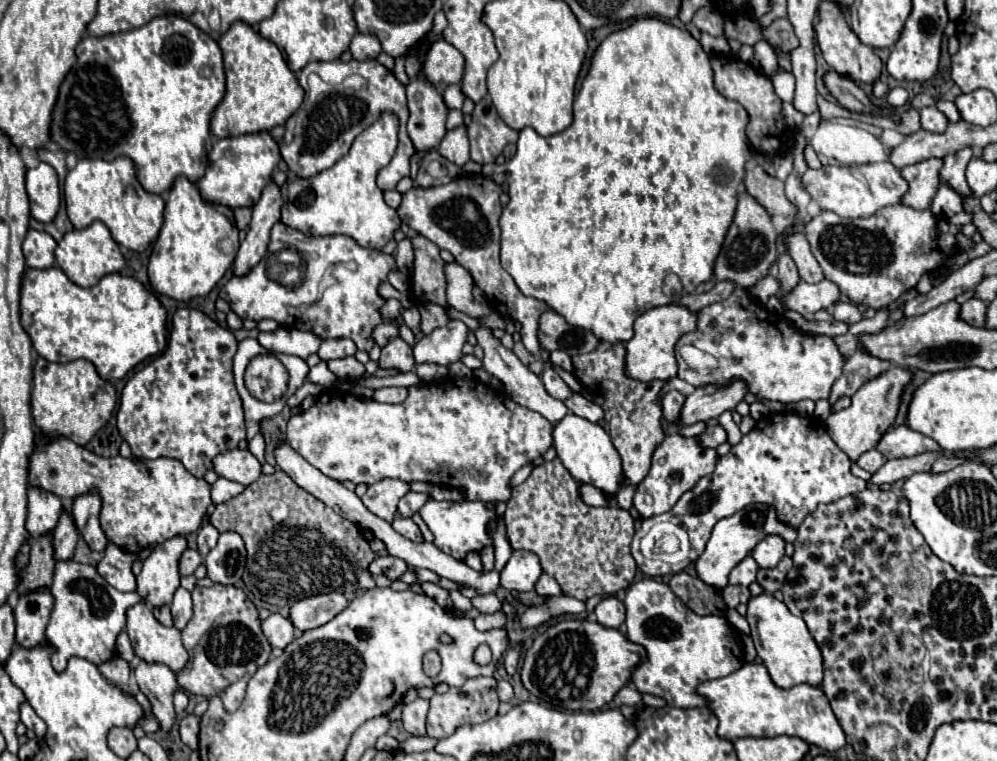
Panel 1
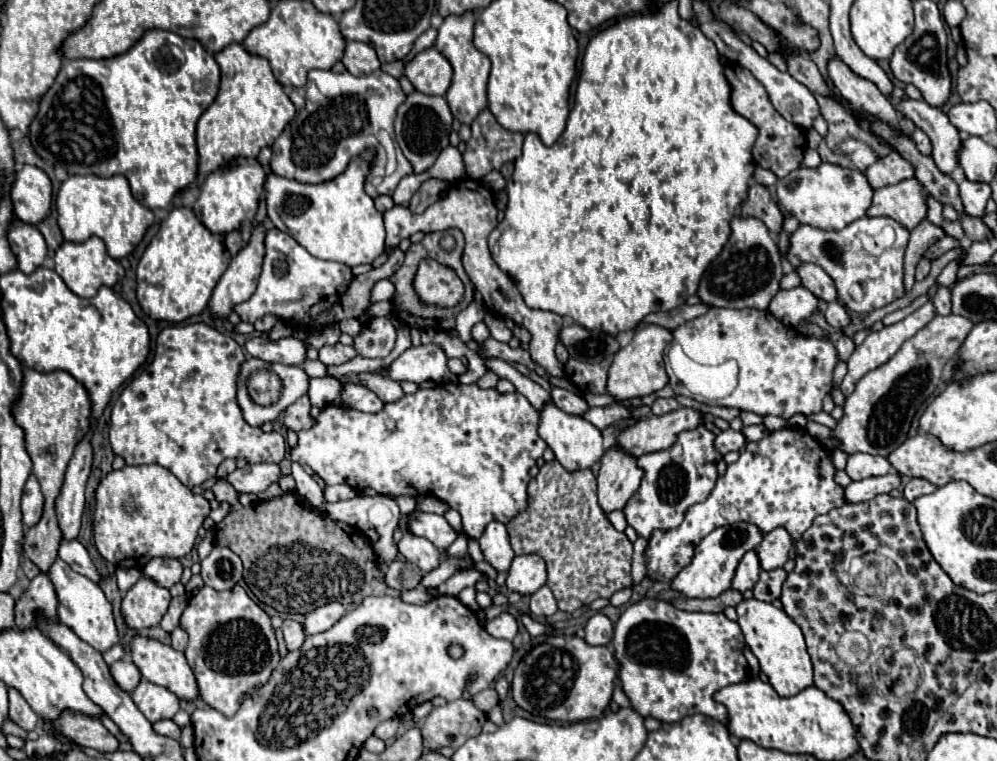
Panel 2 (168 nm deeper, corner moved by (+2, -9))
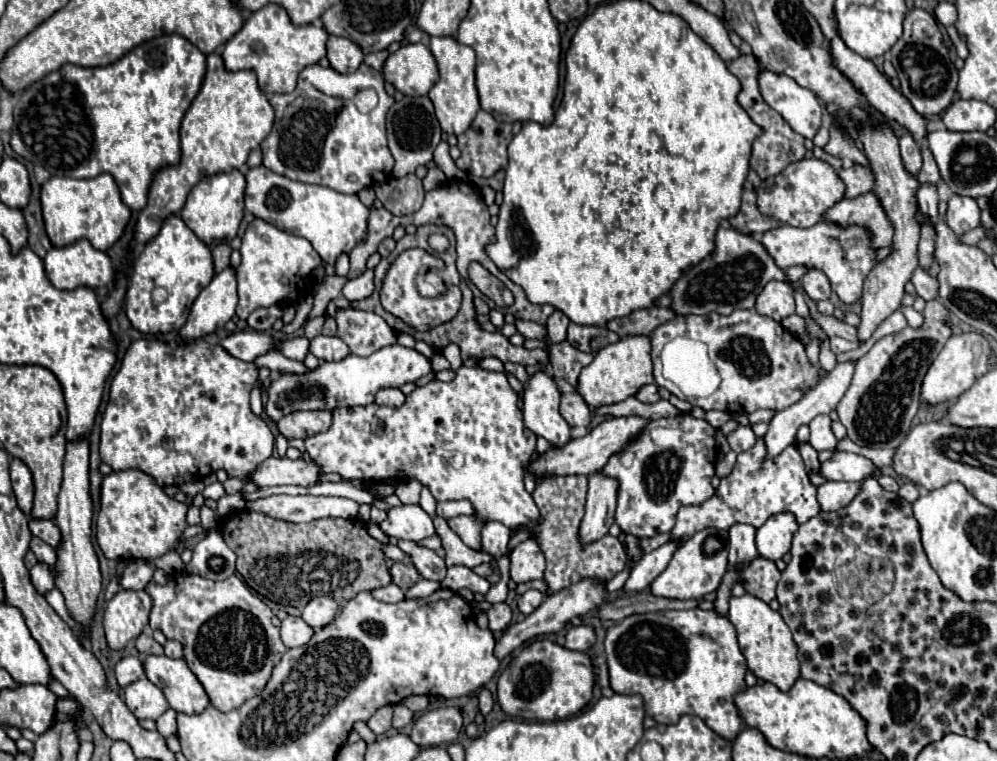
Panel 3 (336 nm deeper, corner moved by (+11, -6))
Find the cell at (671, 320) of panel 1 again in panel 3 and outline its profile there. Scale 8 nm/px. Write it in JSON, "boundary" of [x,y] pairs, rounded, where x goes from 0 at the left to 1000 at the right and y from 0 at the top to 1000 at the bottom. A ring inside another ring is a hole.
{"boundary":[[[632,440],[614,451],[598,464],[596,474],[584,485],[580,495],[580,516],[592,535],[614,532],[626,527],[628,522],[638,519],[646,506],[656,503],[654,495],[654,474],[652,474],[654,451],[648,440]]]}

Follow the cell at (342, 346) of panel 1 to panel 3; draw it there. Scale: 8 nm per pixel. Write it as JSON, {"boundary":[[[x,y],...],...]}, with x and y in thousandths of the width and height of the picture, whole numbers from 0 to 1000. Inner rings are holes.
{"boundary":[[[319,440],[311,448],[311,464],[315,464],[321,474],[343,474],[351,461],[341,443]]]}

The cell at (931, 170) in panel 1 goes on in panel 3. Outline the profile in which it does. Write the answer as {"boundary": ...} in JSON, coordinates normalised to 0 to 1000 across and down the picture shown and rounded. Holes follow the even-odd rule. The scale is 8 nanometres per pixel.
{"boundary":[[[877,251],[857,261],[845,261],[845,267],[828,277],[828,288],[837,288],[837,293],[865,293],[877,309],[877,325],[881,327],[891,325],[897,311],[897,296]]]}

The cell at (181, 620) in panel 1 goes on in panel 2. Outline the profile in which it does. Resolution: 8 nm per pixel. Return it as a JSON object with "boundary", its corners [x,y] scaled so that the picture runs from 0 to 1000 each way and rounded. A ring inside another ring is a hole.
{"boundary":[[[176,825],[174,830],[172,830],[172,841],[174,841],[174,852],[176,854],[180,854],[180,857],[184,857],[186,852],[188,852],[188,830],[186,828],[182,828],[182,825]]]}

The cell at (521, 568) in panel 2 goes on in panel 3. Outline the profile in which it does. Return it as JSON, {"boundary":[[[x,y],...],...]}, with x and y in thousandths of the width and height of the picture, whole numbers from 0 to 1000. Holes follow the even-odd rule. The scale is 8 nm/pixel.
{"boundary":[[[524,711],[516,719],[512,729],[512,758],[516,766],[530,766],[544,761],[546,756],[546,729],[536,711]]]}

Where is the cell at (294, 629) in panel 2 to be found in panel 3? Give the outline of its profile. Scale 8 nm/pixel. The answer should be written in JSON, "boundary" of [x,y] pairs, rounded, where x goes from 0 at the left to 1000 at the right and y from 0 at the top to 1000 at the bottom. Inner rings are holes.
{"boundary":[[[287,811],[281,824],[281,837],[287,850],[301,850],[307,848],[313,837],[315,827],[307,821],[301,811]]]}

